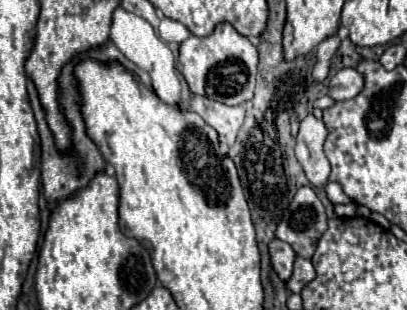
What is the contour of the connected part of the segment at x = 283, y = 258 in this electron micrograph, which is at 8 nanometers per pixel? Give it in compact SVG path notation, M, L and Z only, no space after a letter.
M273 240L269 244L269 252L271 252L271 262L273 262L273 268L275 272L279 274L279 278L283 282L287 282L293 274L293 262L295 262L295 252L293 248L287 244L287 242L281 242L281 240Z

